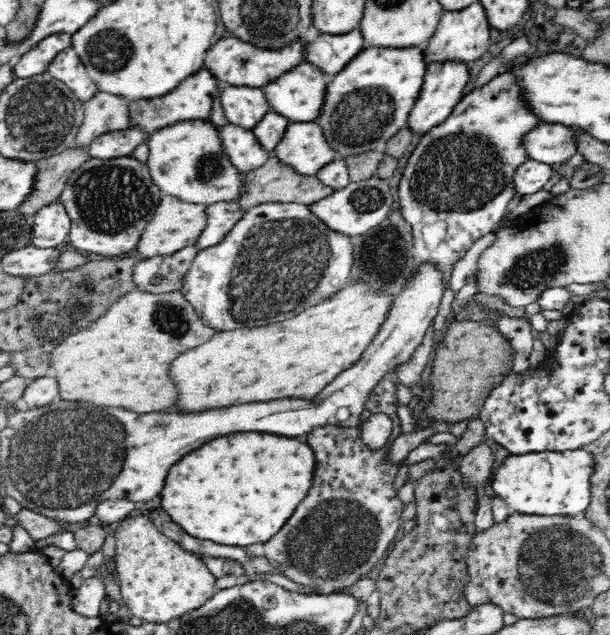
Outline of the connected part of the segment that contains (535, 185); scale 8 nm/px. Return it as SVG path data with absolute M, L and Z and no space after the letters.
M529 159L527 163L521 165L513 177L518 195L522 196L541 191L551 181L553 174L552 165Z

